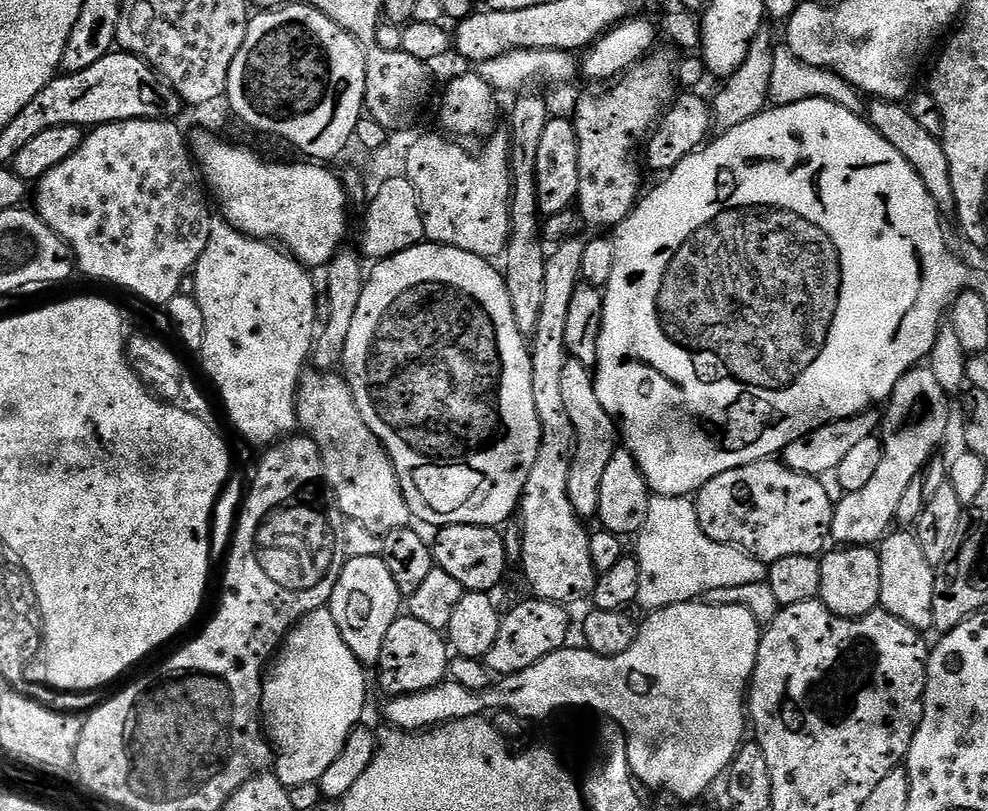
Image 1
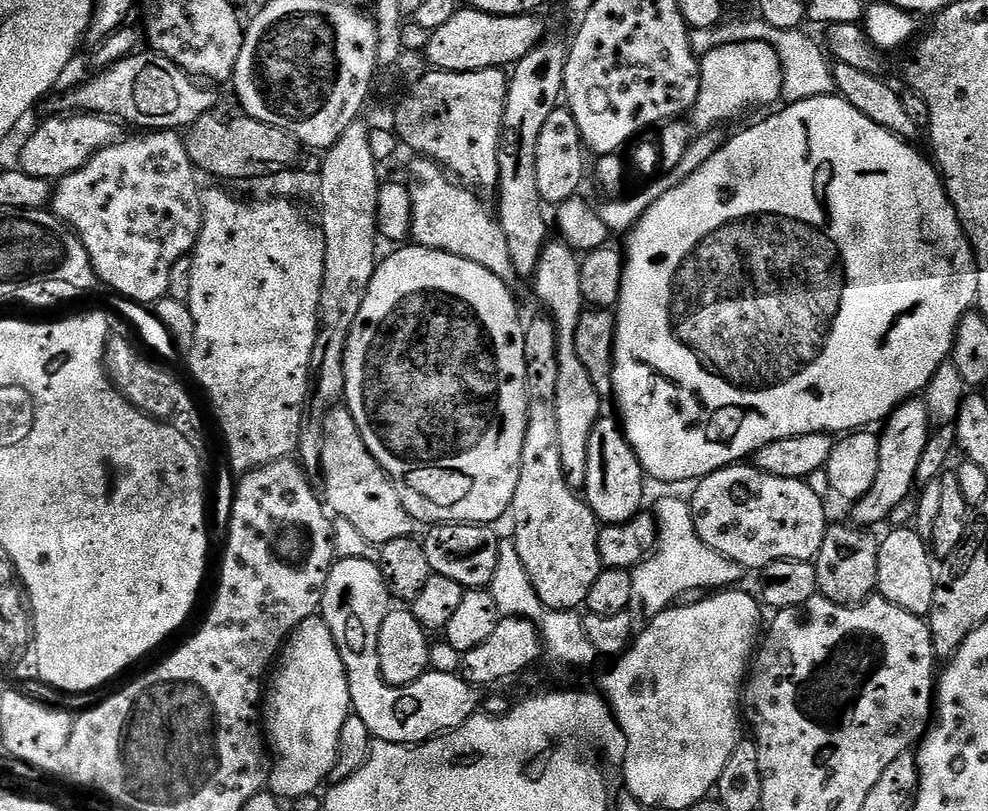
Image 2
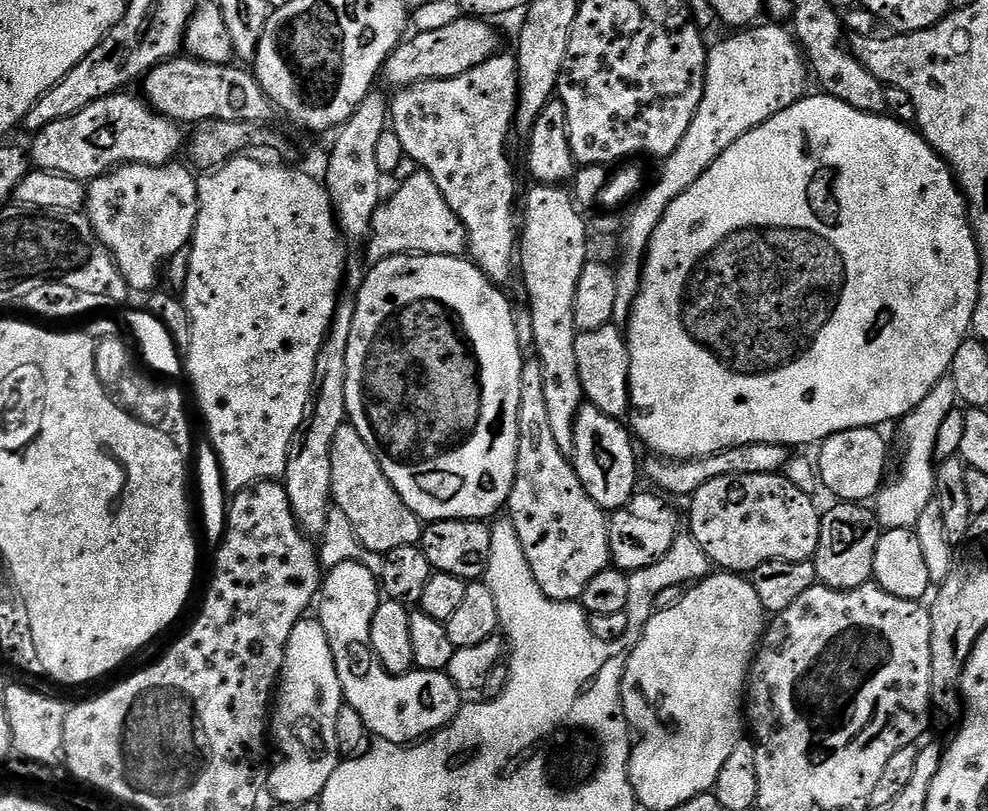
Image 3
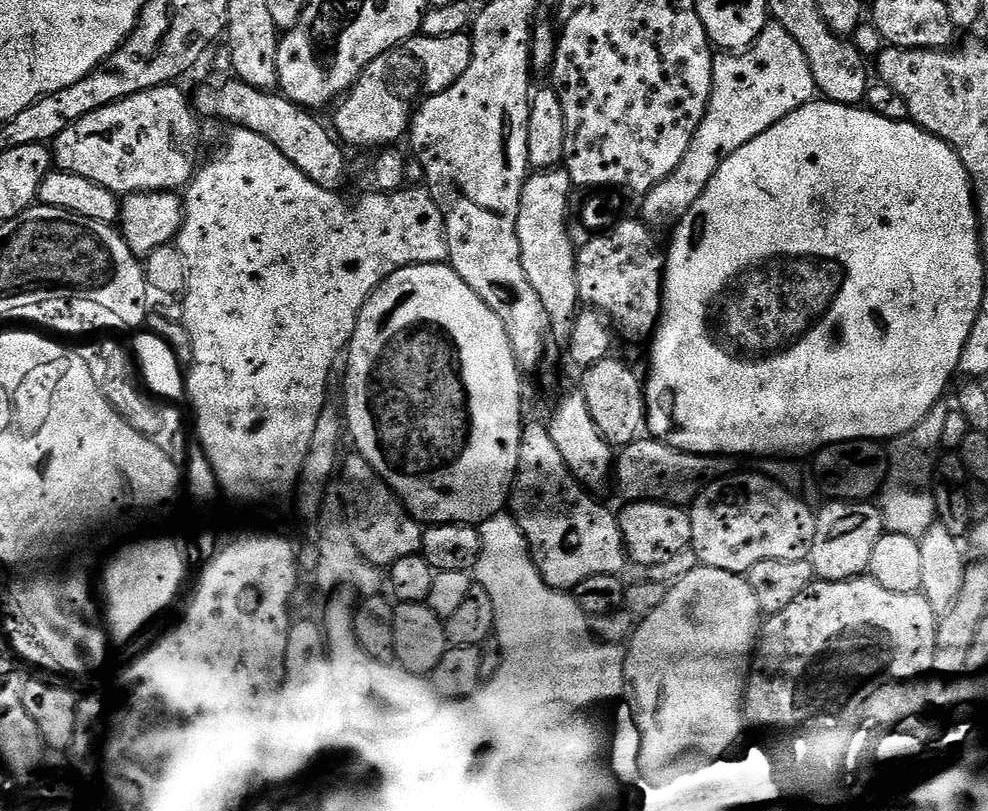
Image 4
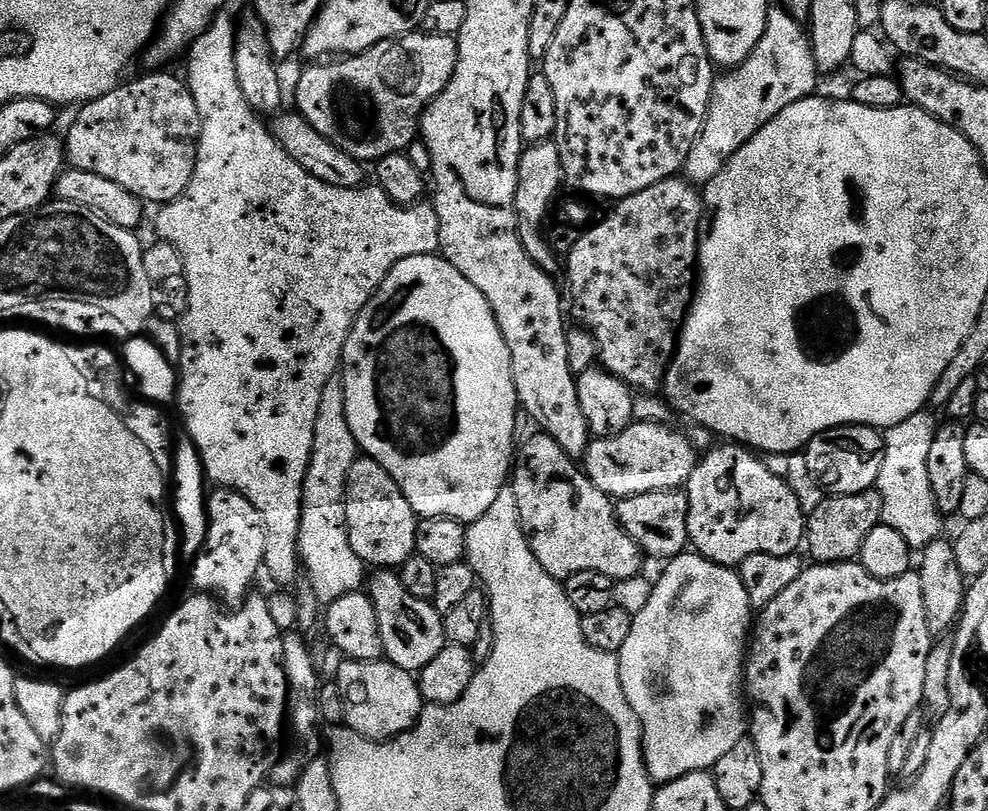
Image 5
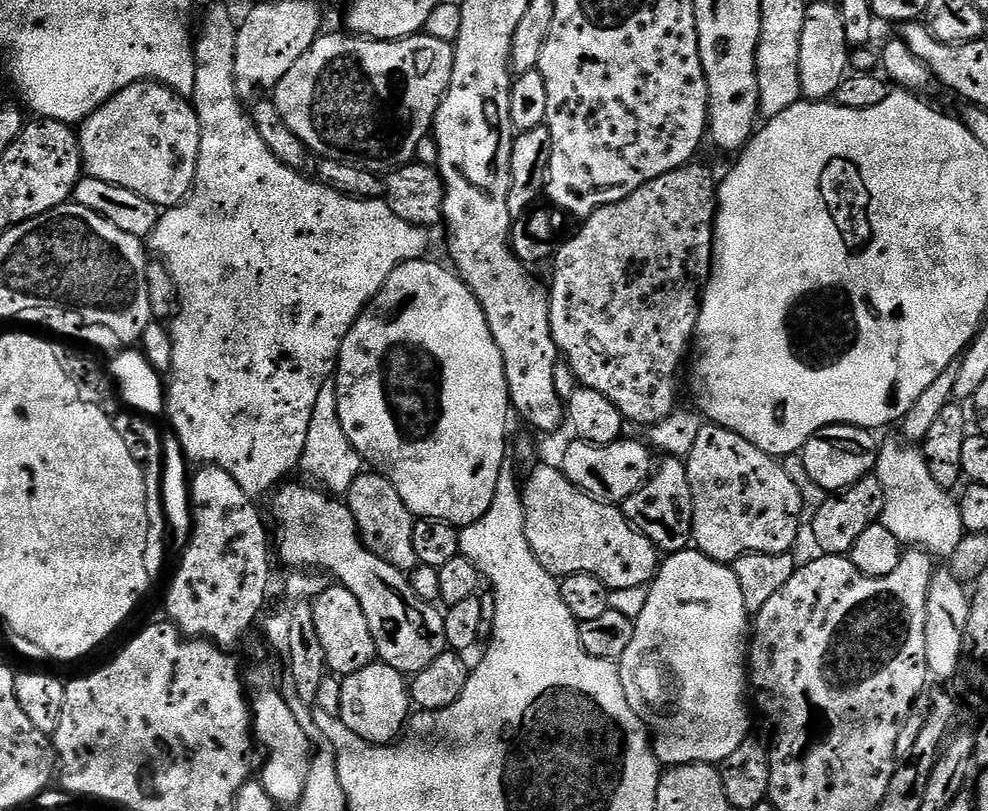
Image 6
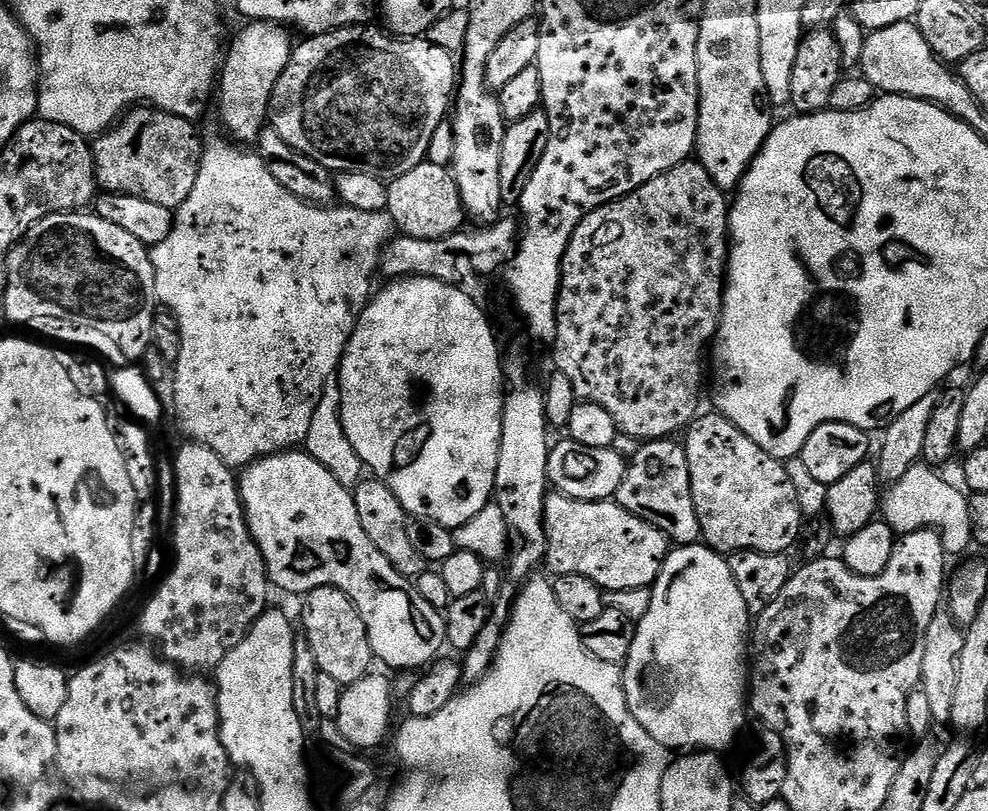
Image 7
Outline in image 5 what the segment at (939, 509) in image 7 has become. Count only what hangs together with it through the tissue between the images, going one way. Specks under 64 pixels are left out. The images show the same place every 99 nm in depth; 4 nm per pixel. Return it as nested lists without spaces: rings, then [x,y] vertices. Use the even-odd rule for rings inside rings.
[[[928,410],[915,412],[883,433],[884,457],[882,470],[876,479],[875,491],[882,498],[882,523],[898,530],[898,534],[906,538],[913,550],[923,550],[942,536],[942,517],[934,502],[934,490],[930,490],[930,474],[926,471],[926,461],[930,459],[930,442],[934,442],[938,427],[938,420],[931,414]]]

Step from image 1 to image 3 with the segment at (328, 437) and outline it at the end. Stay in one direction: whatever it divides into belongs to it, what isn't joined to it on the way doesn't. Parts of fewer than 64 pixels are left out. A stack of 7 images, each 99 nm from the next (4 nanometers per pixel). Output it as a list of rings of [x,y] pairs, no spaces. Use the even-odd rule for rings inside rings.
[[[345,422],[334,435],[330,465],[333,474],[332,500],[335,507],[350,518],[350,526],[365,553],[383,554],[398,550],[398,546],[419,545],[423,541],[425,525],[404,505],[390,478],[386,478],[378,458],[374,458],[374,450],[366,446],[362,434],[358,434],[351,422]]]

